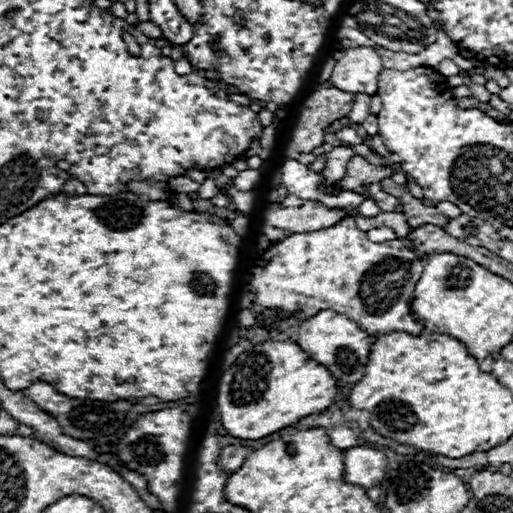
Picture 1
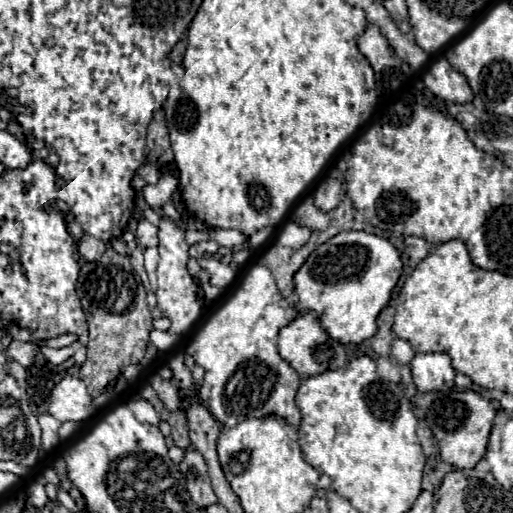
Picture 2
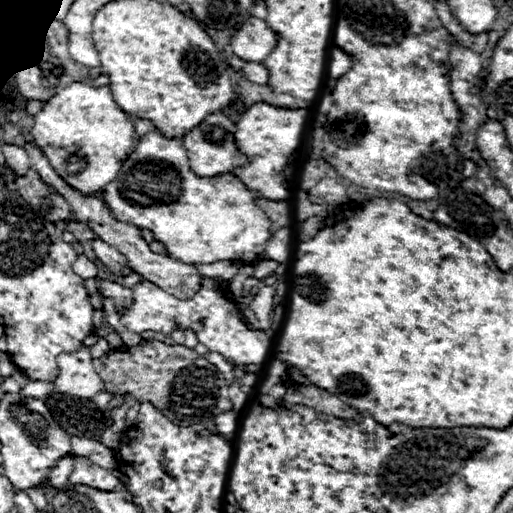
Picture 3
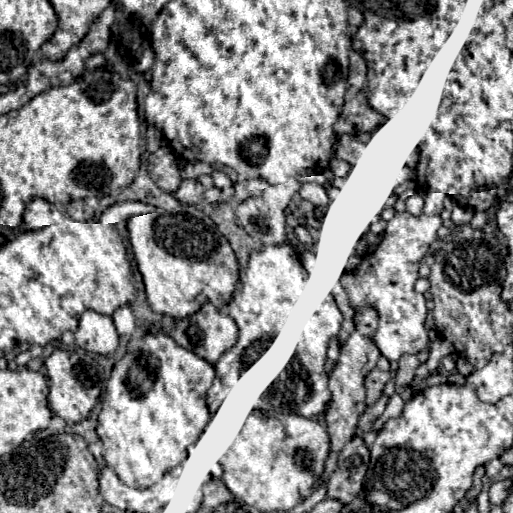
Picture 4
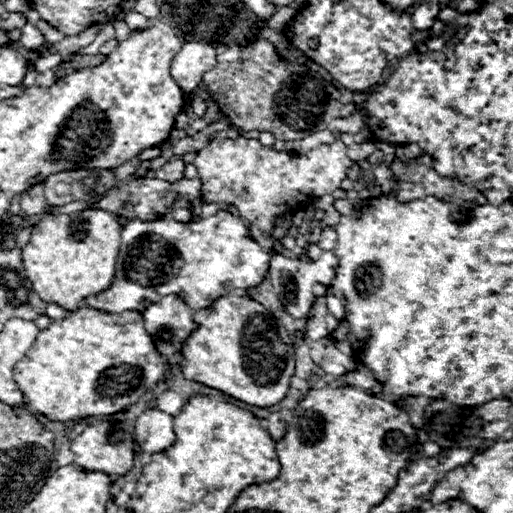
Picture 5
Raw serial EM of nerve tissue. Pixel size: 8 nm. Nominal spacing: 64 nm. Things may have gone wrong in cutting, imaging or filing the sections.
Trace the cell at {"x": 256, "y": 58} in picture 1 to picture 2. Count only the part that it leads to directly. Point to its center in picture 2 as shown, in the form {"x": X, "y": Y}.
{"x": 21, "y": 260}

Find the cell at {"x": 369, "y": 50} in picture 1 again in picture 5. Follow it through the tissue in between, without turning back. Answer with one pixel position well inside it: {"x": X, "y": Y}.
{"x": 188, "y": 65}

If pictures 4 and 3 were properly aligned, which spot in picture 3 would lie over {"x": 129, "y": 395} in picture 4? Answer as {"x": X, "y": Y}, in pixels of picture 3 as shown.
{"x": 182, "y": 44}

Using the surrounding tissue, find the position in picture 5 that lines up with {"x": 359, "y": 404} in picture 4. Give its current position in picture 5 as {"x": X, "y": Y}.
{"x": 145, "y": 188}

